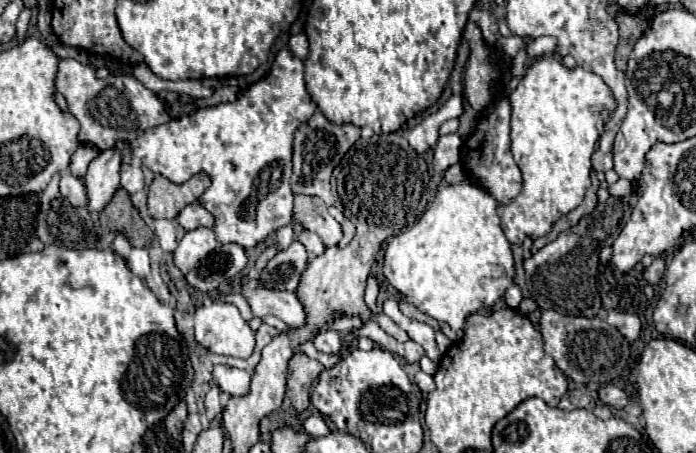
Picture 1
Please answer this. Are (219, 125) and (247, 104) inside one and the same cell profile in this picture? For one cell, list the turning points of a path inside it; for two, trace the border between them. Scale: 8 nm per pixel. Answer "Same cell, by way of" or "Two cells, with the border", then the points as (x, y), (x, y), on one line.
Same cell, by way of (239, 119)

